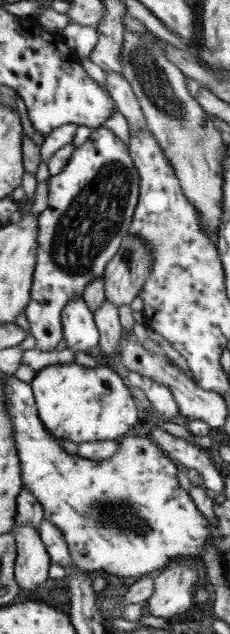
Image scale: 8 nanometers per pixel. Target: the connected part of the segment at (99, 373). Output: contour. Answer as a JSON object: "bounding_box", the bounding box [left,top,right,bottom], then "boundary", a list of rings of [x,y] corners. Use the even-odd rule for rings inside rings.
{"bounding_box":[32,363,139,443],"boundary":[[[59,363],[41,369],[32,381],[38,412],[46,428],[59,441],[65,439],[74,443],[91,443],[95,441],[118,440],[132,433],[133,425],[139,421],[139,409],[131,389],[127,389],[125,381],[110,369],[109,366],[98,365],[87,368],[75,363]]]}

